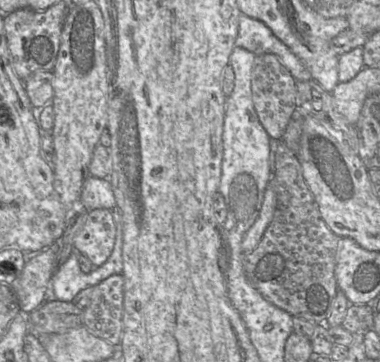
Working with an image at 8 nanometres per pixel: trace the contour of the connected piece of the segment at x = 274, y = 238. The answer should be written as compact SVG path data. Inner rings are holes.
M282 142L275 154L275 173L269 185L275 190L277 207L257 247L244 255L246 276L264 299L292 317L325 323L338 290L335 265L340 237L322 219L296 154Z

